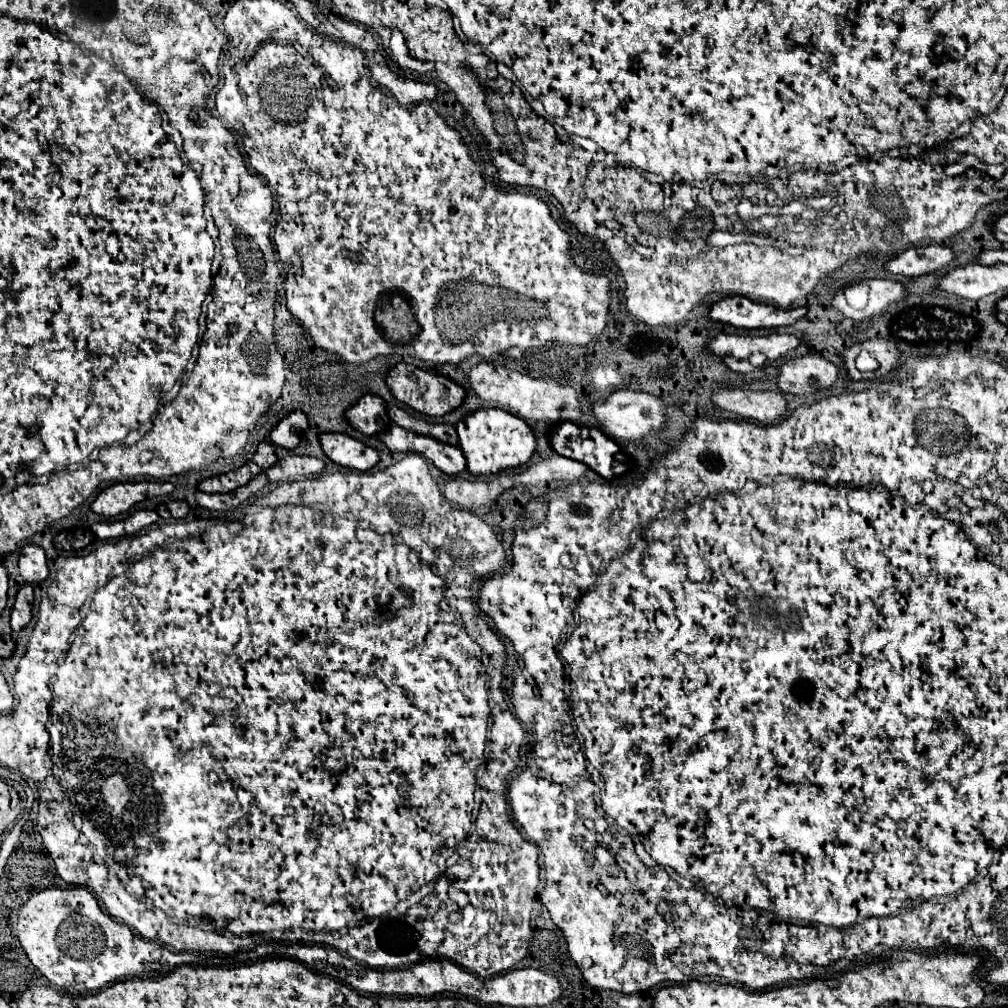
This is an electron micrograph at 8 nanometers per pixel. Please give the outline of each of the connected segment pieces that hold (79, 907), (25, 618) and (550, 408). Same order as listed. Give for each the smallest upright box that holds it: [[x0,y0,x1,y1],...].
[[16,887,160,995],[10,583,32,631],[468,363,580,423]]

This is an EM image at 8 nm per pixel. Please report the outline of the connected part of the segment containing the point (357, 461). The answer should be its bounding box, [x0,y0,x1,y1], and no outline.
[318,433,378,471]

